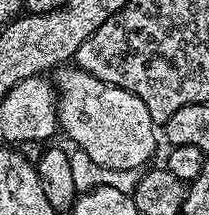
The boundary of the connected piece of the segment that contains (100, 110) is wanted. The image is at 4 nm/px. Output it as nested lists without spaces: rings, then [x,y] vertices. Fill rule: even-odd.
[[[76,65],[57,68],[52,82],[58,96],[59,128],[77,150],[88,153],[88,157],[104,169],[138,171],[147,166],[145,163],[153,157],[158,139],[154,136],[156,124],[140,97],[108,85]]]

